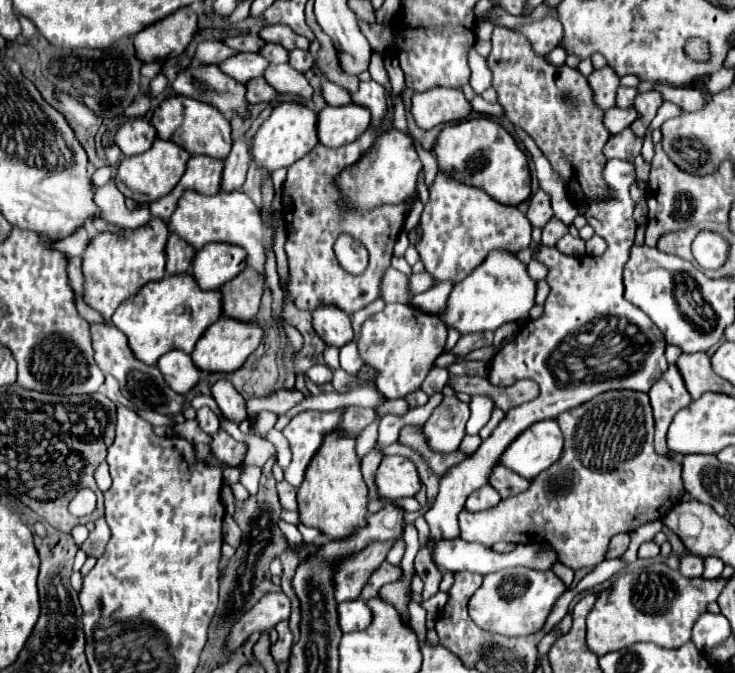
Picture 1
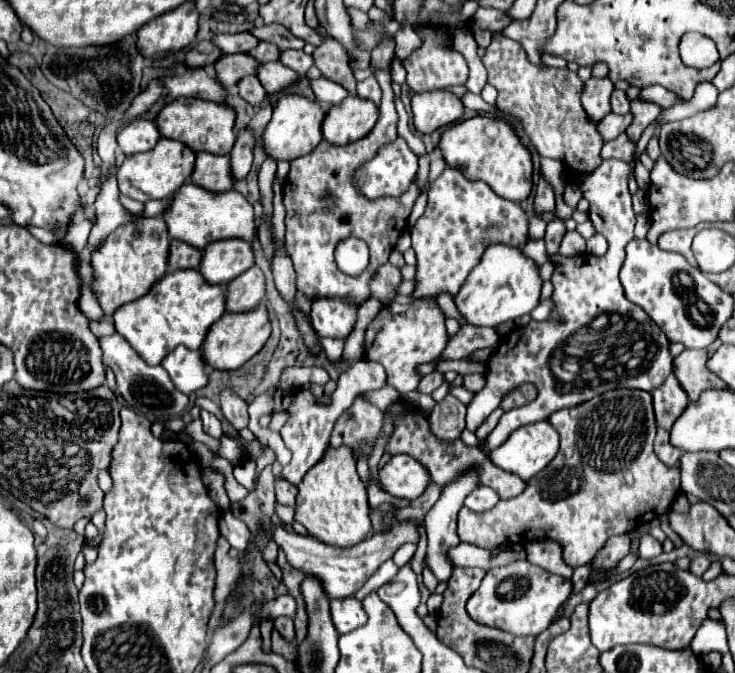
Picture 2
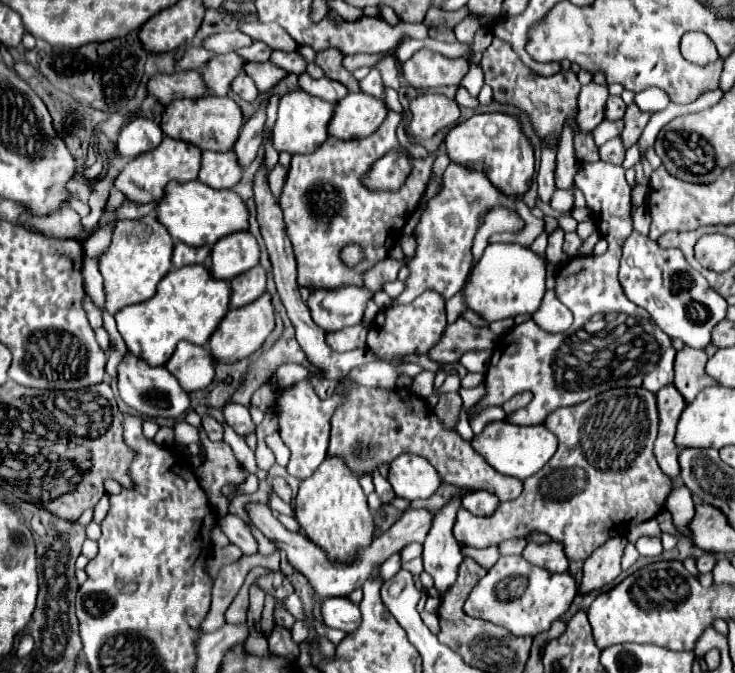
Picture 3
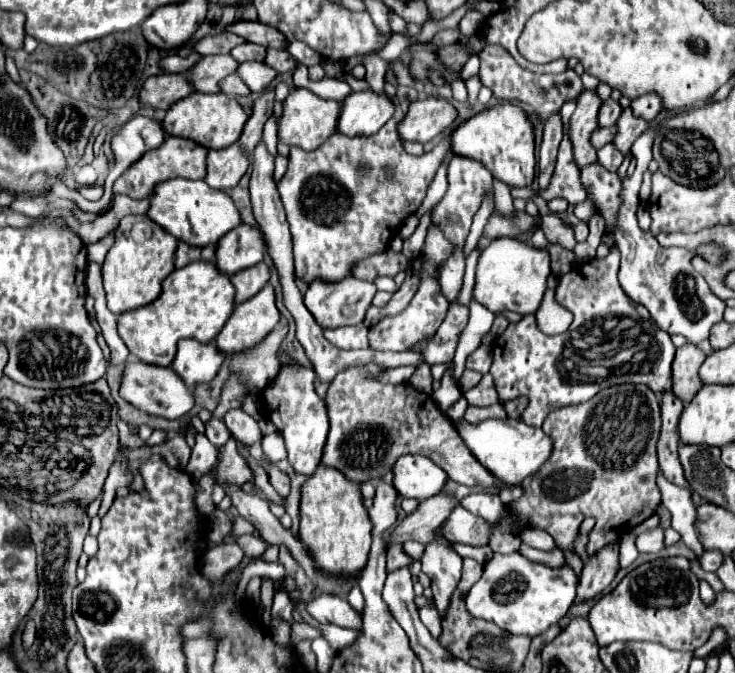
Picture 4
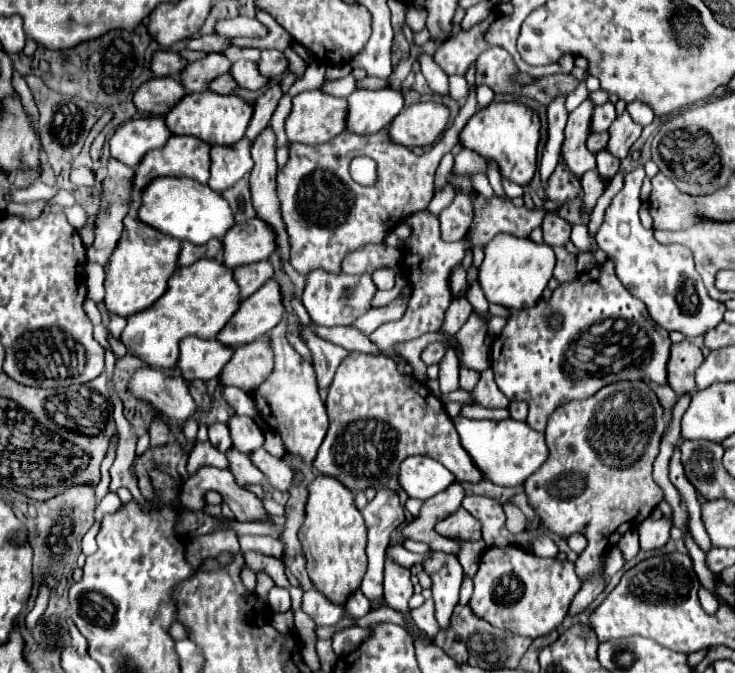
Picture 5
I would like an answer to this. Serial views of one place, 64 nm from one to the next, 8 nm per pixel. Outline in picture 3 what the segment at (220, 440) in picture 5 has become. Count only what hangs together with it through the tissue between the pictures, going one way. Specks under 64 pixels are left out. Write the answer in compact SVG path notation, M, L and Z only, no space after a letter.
M204 416L204 418L202 418L202 428L204 428L206 436L208 436L212 442L220 442L222 436L224 436L224 428L222 428L222 424L220 424L216 418Z

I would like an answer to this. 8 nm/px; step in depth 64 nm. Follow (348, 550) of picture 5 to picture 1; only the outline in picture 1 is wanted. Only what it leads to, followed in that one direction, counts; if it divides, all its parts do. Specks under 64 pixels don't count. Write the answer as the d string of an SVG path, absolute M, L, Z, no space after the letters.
M328 434L322 448L312 458L306 478L298 488L298 516L304 526L320 530L328 540L342 540L354 534L356 528L366 526L368 516L368 488L362 480L360 462L356 456L356 440L336 438Z

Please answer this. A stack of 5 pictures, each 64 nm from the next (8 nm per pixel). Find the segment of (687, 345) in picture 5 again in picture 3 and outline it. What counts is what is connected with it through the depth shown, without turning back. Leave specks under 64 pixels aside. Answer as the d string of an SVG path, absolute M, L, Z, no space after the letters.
M684 346L674 360L674 388L690 404L700 390L714 386L716 382L704 372L704 362L708 360L704 350Z

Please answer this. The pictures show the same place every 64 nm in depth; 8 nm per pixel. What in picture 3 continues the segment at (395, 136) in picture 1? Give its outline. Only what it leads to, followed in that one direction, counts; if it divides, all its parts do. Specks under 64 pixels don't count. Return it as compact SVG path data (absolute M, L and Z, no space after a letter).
M404 148L380 158L362 178L370 190L398 190L410 174L410 156Z

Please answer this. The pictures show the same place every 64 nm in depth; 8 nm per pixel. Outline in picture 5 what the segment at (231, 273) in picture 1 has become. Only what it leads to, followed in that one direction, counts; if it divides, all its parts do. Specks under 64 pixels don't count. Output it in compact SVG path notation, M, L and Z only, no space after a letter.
M258 216L252 222L234 224L224 236L222 244L224 264L228 268L268 260L276 252L274 230L268 228L268 224Z

